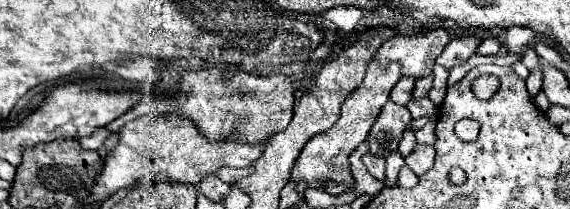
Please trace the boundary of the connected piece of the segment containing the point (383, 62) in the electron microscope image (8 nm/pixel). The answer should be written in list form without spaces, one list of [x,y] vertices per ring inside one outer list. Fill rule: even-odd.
[[[443,28],[415,37],[397,35],[379,47],[375,55],[375,63],[379,67],[387,67],[391,61],[397,61],[401,63],[403,77],[419,79],[423,77],[423,71],[431,71],[433,61],[439,57],[447,41],[449,41],[449,33]]]

